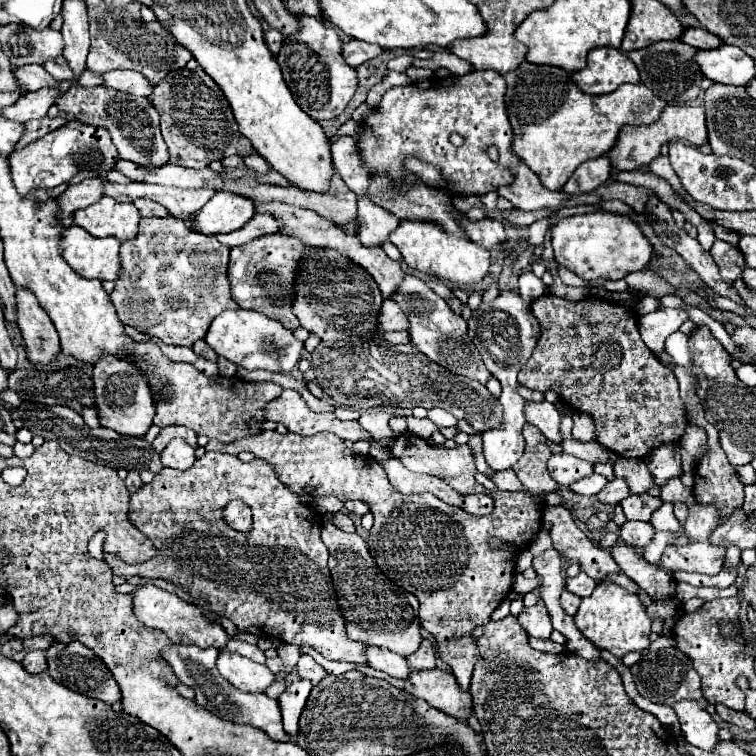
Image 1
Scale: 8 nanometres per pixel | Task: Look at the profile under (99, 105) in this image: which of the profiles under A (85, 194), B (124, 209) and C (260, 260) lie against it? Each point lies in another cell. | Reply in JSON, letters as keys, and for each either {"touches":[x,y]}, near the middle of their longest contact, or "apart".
{"A":"apart","B":"apart","C":"apart"}

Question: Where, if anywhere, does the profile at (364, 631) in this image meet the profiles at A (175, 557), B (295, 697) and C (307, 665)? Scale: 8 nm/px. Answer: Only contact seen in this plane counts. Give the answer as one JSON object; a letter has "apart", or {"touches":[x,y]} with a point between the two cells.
{"A":{"touches":[335,589]},"B":"apart","C":"apart"}

